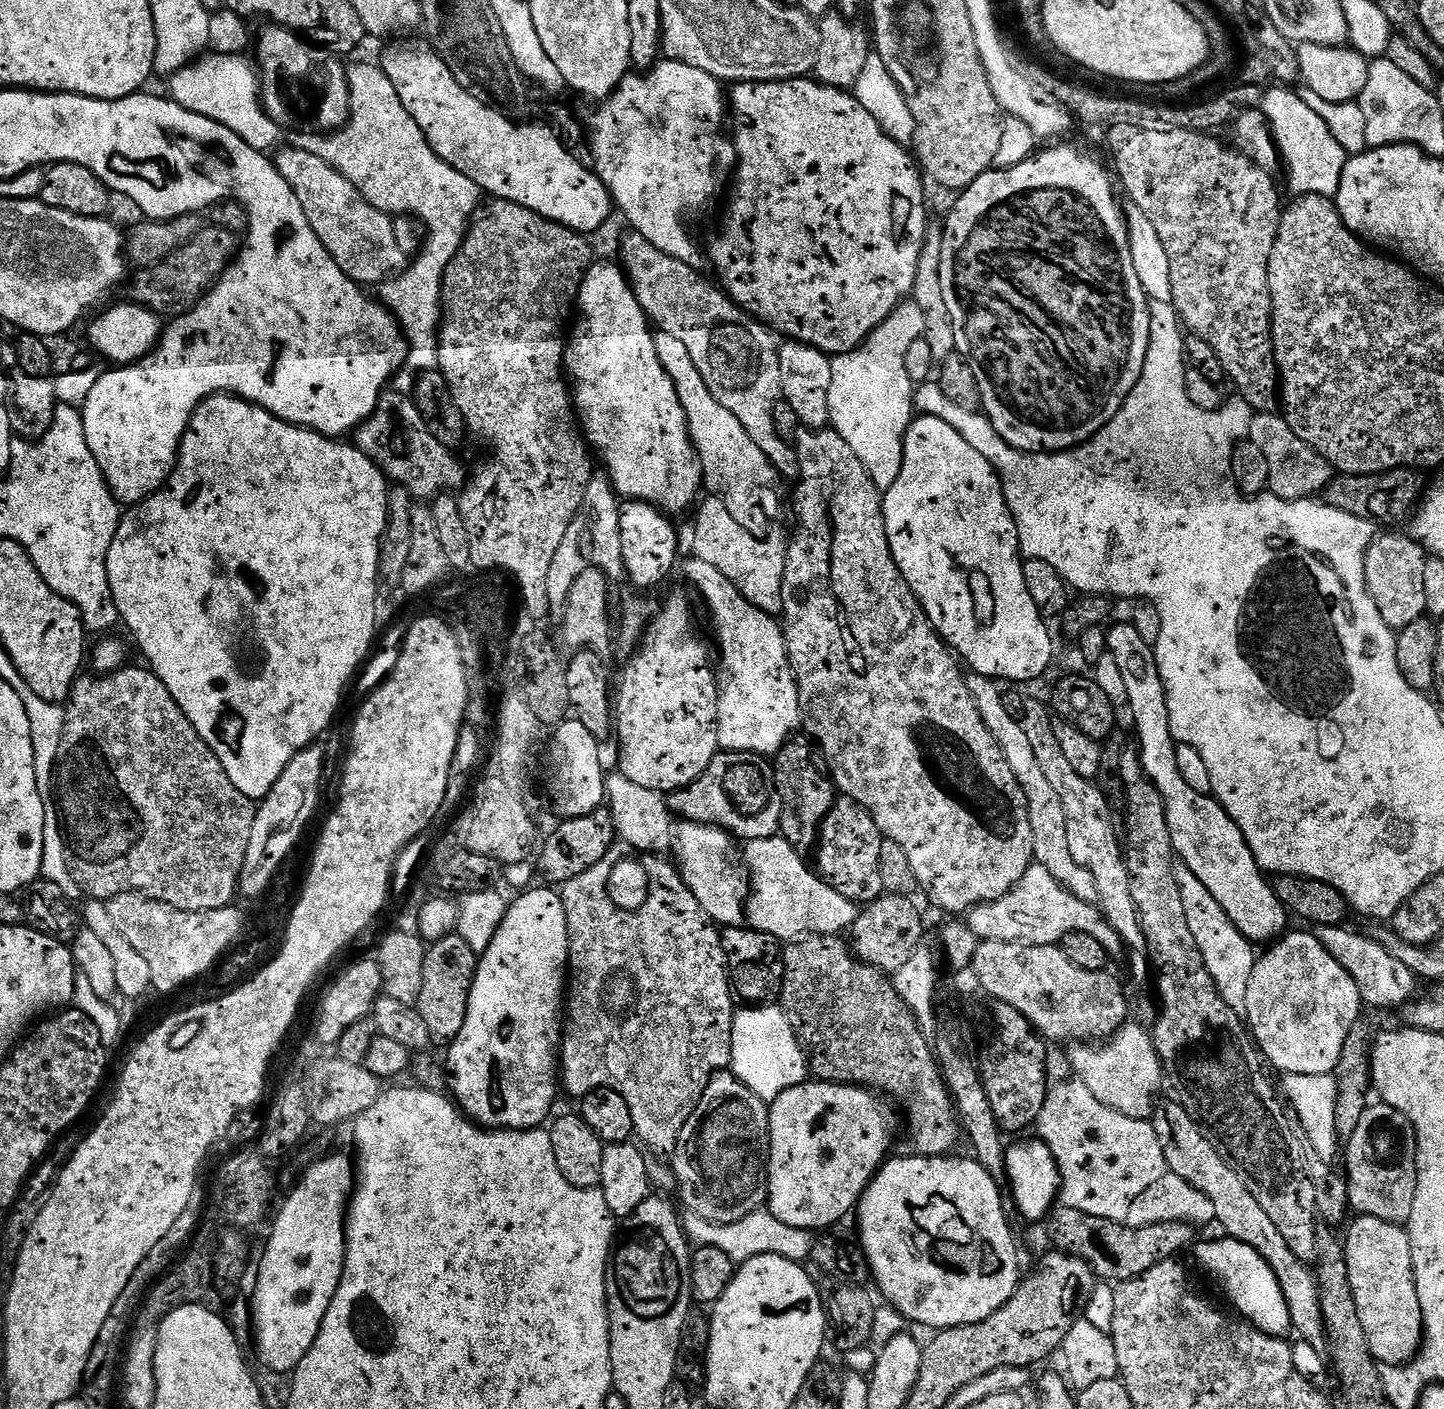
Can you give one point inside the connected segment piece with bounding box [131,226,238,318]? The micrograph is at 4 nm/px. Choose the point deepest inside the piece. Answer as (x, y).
(172, 288)

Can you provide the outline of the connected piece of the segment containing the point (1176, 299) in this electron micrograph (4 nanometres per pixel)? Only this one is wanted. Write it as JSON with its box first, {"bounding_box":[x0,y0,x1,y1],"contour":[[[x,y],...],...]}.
{"bounding_box":[1107,124,1282,413],"contour":[[[1113,124],[1107,129],[1108,148],[1112,151],[1112,160],[1116,163],[1114,176],[1119,187],[1128,191],[1127,199],[1154,222],[1154,230],[1158,230],[1158,238],[1162,238],[1162,246],[1166,246],[1166,255],[1170,258],[1170,286],[1172,287],[1172,304],[1176,313],[1180,315],[1181,325],[1191,335],[1202,338],[1218,354],[1218,362],[1222,362],[1224,375],[1229,381],[1236,383],[1235,391],[1247,404],[1252,407],[1253,413],[1276,412],[1278,408],[1278,393],[1280,391],[1280,378],[1276,371],[1276,355],[1272,345],[1272,299],[1268,285],[1268,263],[1270,254],[1274,250],[1274,242],[1278,238],[1282,203],[1280,192],[1276,189],[1273,173],[1267,172],[1262,166],[1255,164],[1252,159],[1245,156],[1239,147],[1223,144],[1215,140],[1215,135],[1195,128],[1139,128],[1125,124]]]}

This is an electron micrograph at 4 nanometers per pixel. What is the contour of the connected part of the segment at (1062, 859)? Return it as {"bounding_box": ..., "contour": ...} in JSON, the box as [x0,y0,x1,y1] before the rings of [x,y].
{"bounding_box":[967,674,1098,902],"contour":[[[975,674],[969,675],[967,681],[970,694],[978,706],[978,714],[982,714],[986,730],[990,730],[990,734],[994,734],[994,742],[998,742],[1006,762],[1010,762],[1010,770],[1014,770],[1014,778],[1018,782],[1018,786],[1022,786],[1022,794],[1026,794],[1030,828],[1034,830],[1035,863],[1046,866],[1046,870],[1050,870],[1050,874],[1054,874],[1054,878],[1059,880],[1069,892],[1075,892],[1083,900],[1095,902],[1098,898],[1098,890],[1094,887],[1094,874],[1090,874],[1090,870],[1083,868],[1074,858],[1072,837],[1066,810],[1062,806],[1062,798],[1058,798],[1053,784],[1046,779],[1038,757],[1034,754],[1030,738],[1026,738],[1023,723],[1010,718],[1001,685],[990,679],[989,676]]]}

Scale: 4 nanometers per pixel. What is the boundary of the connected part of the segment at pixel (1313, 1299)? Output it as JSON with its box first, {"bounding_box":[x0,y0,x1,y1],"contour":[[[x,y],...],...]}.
{"bounding_box":[1150,1103,1328,1349],"contour":[[[1183,1103],[1168,1104],[1165,1108],[1157,1107],[1150,1117],[1150,1122],[1158,1134],[1158,1142],[1162,1142],[1162,1154],[1168,1163],[1168,1171],[1178,1174],[1180,1178],[1186,1178],[1186,1182],[1190,1182],[1196,1190],[1202,1190],[1202,1194],[1206,1194],[1214,1202],[1216,1220],[1228,1231],[1225,1233],[1231,1239],[1246,1246],[1254,1246],[1254,1250],[1258,1250],[1258,1254],[1262,1254],[1262,1258],[1270,1262],[1282,1286],[1295,1335],[1310,1346],[1327,1349],[1328,1336],[1324,1333],[1320,1291],[1313,1269],[1303,1264],[1298,1254],[1294,1254],[1290,1246],[1286,1246],[1286,1238],[1282,1238],[1278,1226],[1274,1226],[1274,1221],[1270,1219],[1270,1214],[1266,1214],[1258,1198],[1250,1194],[1248,1181],[1212,1145],[1212,1139],[1196,1125],[1194,1118],[1190,1118]]]}

